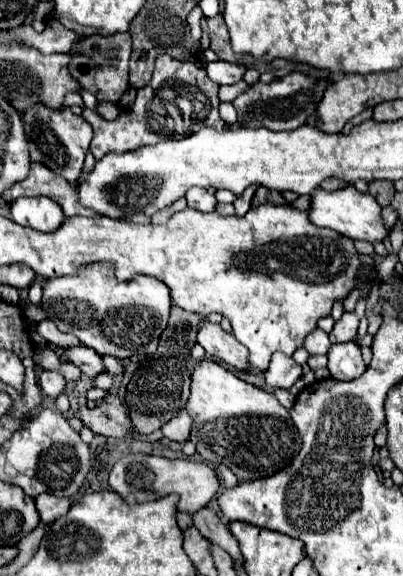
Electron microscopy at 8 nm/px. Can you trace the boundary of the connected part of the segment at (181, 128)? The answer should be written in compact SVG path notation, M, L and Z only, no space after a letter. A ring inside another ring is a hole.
M168 54L158 56L154 76L148 86L138 90L136 102L128 114L118 116L108 122L100 114L84 108L84 118L94 128L94 138L90 144L90 152L96 160L106 156L108 152L128 152L140 146L156 144L160 140L172 140L174 130L180 136L190 136L204 126L212 126L216 130L224 130L226 124L218 116L218 84L208 80L204 68L194 62L178 62ZM172 90L180 90L178 94Z

